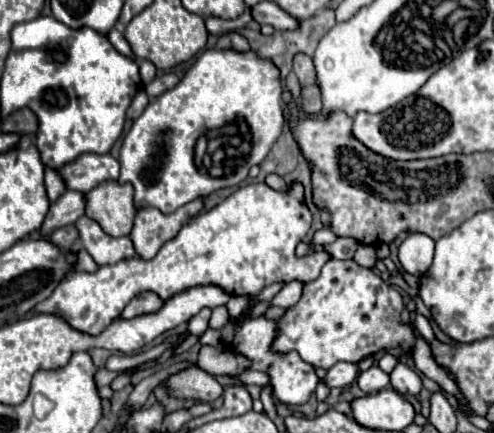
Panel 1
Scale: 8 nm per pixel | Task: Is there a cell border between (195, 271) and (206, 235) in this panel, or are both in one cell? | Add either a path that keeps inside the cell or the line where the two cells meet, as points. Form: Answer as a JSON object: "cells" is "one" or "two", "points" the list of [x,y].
{"cells":"one","points":[[219,257],[208,246]]}

